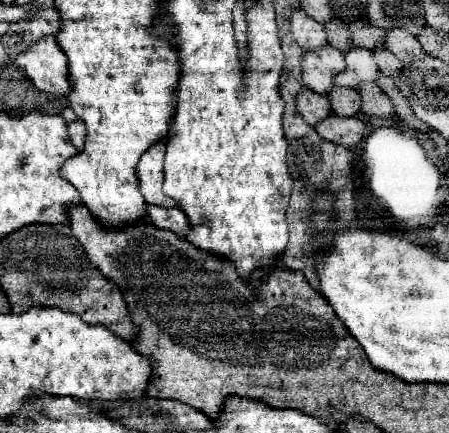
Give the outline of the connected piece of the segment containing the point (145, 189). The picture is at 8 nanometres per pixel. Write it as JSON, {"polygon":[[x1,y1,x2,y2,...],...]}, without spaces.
{"polygon":[[159,141,151,145,139,159,139,165,137,165,139,189,147,203,161,205,161,207,177,207,163,193,163,149,165,149,165,143]]}

